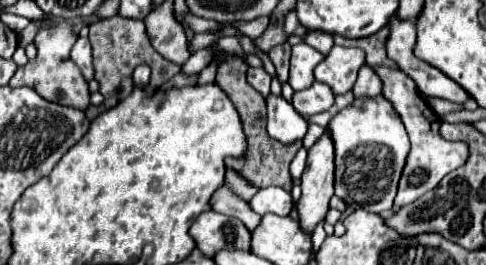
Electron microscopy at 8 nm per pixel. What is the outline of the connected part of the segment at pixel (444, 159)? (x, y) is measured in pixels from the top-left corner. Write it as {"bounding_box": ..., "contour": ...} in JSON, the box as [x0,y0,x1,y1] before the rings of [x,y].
{"bounding_box":[373,66,469,210],"contour":[[[373,66],[373,70],[379,74],[379,78],[383,82],[383,96],[393,104],[393,108],[401,116],[401,120],[407,128],[409,140],[411,140],[411,150],[409,150],[401,180],[399,180],[399,190],[395,196],[395,210],[397,210],[405,204],[415,202],[419,196],[433,190],[443,180],[445,174],[463,166],[469,156],[469,150],[463,142],[449,142],[439,134],[441,118],[431,110],[431,106],[419,94],[415,82],[409,76],[405,76],[401,70],[389,68],[389,66]]]}

